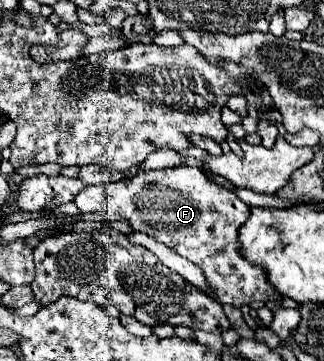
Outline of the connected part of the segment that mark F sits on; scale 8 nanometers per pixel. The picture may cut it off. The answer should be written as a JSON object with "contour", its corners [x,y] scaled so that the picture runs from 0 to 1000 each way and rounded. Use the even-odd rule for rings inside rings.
{"contour":[[[546,460],[460,471],[392,499],[269,515],[231,543],[231,565],[250,587],[367,593],[392,604],[423,643],[472,654],[552,709],[608,731],[633,753],[633,770],[682,842],[744,853],[781,831],[873,831],[824,776],[818,742],[762,720],[738,693],[738,632],[769,604],[775,576],[744,560],[731,537],[633,488],[614,465]]]}

